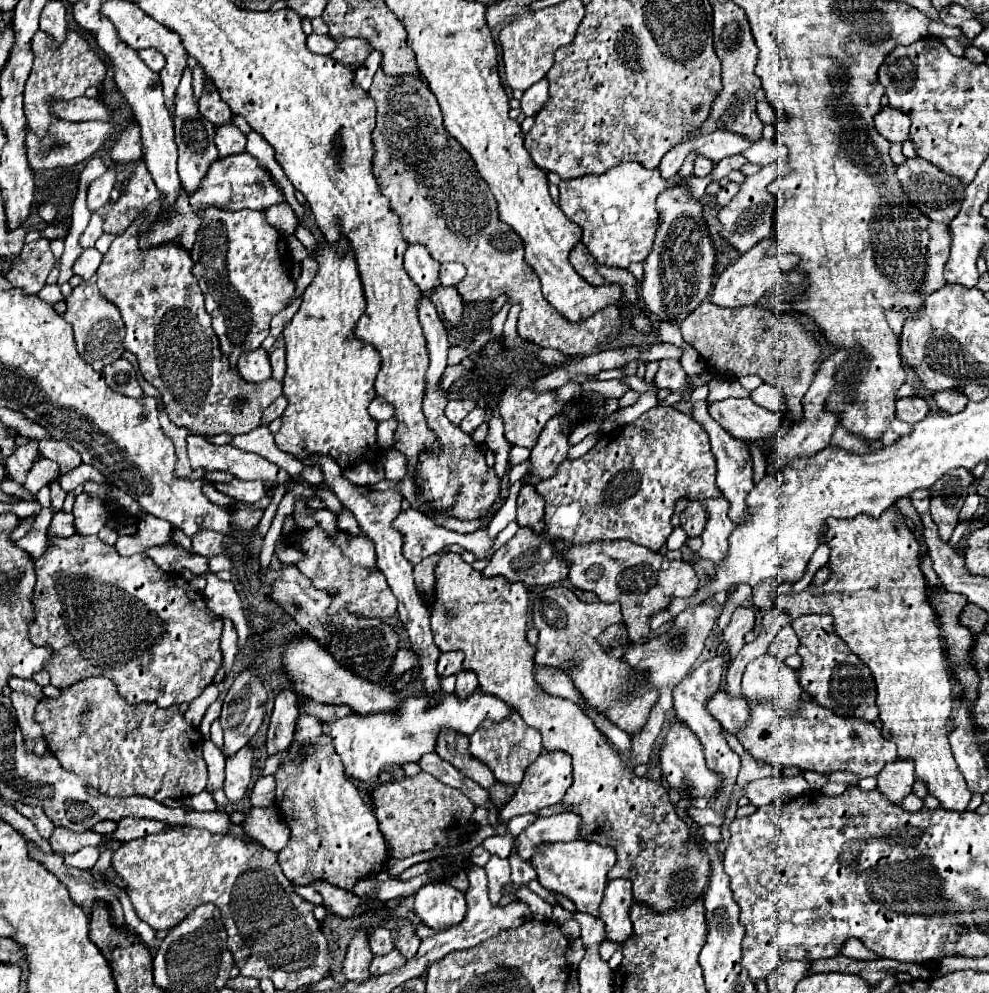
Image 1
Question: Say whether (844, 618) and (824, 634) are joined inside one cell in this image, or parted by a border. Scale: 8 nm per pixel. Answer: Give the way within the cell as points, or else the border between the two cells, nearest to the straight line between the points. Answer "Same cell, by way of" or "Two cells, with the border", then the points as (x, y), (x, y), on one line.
Two cells, with the border (791, 622), (805, 615), (830, 615), (834, 619), (833, 625), (837, 635), (847, 643), (849, 649), (859, 659), (865, 662), (869, 669)

